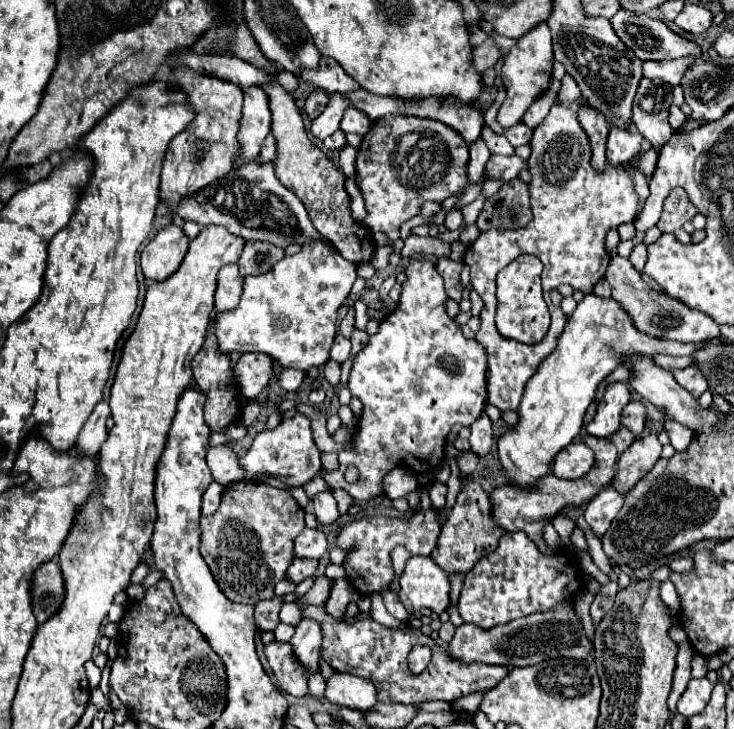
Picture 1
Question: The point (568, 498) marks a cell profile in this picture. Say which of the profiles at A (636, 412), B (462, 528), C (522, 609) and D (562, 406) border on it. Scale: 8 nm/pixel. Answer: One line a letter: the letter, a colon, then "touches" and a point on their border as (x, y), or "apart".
A: touches (629, 429)
B: touches (492, 515)
C: touches (533, 541)
D: touches (527, 488)

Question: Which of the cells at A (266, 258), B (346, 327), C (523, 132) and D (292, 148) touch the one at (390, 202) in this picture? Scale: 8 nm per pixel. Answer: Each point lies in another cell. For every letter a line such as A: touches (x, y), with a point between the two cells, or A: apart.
A: apart
B: apart
C: apart
D: touches (367, 228)

